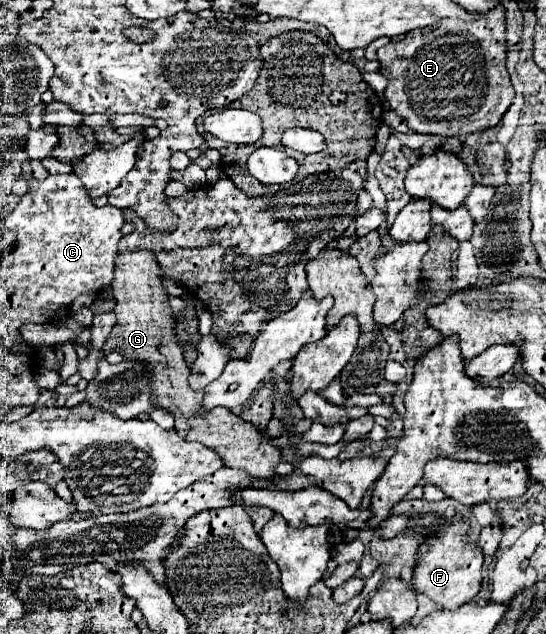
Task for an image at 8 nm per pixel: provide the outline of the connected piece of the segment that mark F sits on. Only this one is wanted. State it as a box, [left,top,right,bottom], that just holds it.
[412,518,484,610]

